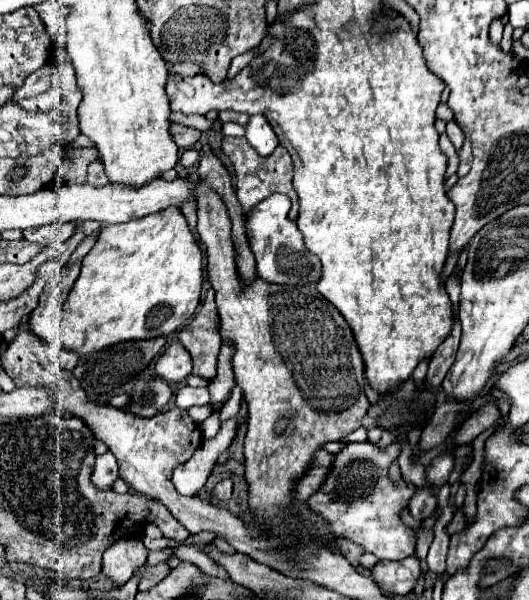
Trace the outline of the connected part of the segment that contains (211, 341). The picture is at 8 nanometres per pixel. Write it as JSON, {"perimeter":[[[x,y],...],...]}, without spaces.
{"perimeter":[[[209,288],[199,314],[193,316],[179,332],[179,342],[193,358],[193,374],[205,380],[213,380],[217,374],[217,356],[221,346],[219,324],[215,290]]]}

